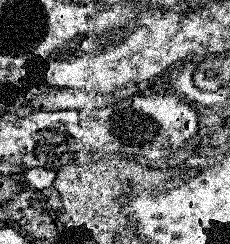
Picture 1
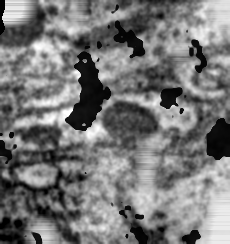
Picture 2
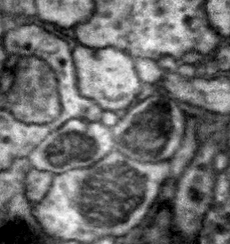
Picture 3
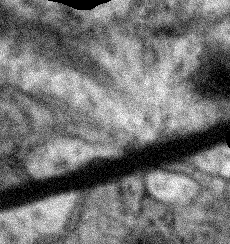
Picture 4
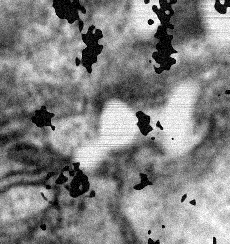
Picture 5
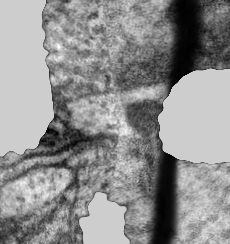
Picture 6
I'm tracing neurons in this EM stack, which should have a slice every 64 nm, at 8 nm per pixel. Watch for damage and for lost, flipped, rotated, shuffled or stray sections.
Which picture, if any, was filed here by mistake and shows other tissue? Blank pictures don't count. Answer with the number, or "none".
3

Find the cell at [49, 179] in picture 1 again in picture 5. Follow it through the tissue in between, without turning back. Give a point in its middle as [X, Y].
[16, 203]

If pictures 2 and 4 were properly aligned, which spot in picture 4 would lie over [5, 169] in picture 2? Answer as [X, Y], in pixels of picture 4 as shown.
[195, 183]

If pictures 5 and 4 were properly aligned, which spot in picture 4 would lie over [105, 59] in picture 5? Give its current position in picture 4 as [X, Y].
[129, 100]

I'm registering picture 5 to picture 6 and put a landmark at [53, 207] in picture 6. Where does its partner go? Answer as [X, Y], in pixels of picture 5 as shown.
[33, 225]

